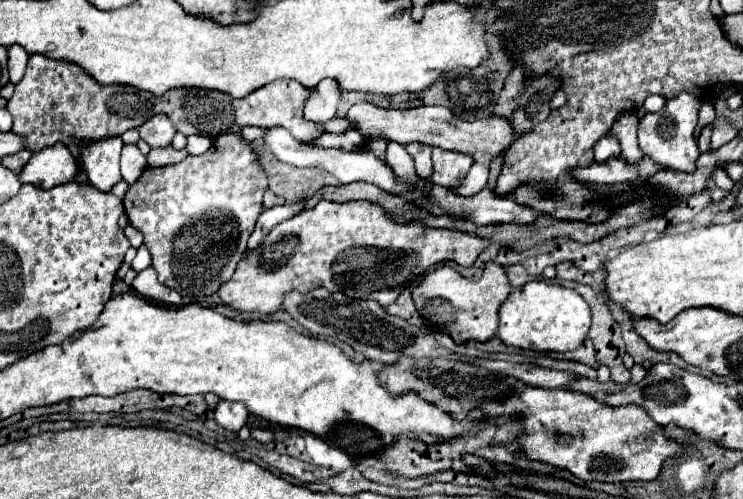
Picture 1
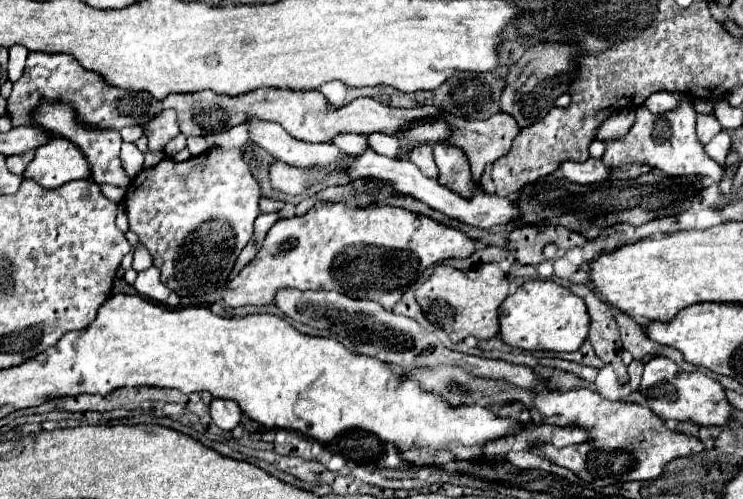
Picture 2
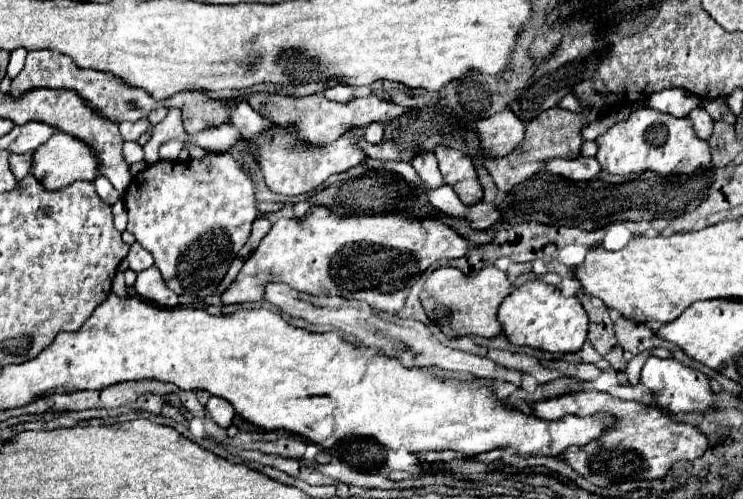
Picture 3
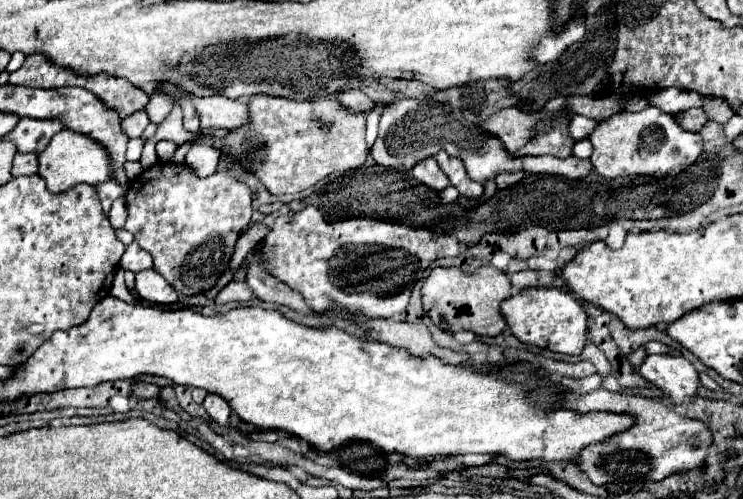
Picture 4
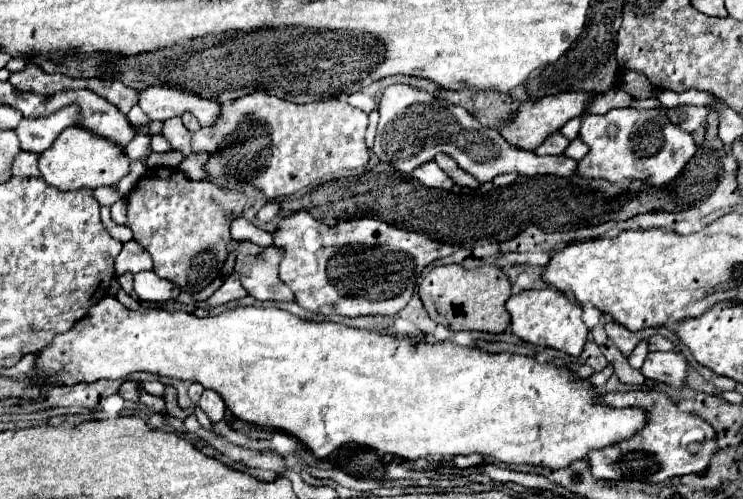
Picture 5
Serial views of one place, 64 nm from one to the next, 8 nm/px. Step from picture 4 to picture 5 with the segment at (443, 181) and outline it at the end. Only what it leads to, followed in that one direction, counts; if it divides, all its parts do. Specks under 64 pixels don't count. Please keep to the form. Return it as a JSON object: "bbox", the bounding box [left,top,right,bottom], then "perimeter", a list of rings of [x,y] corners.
{"bbox":[412,160,454,190],"perimeter":[[[430,160],[426,164],[420,164],[420,168],[416,168],[412,174],[414,174],[414,178],[418,178],[420,182],[424,182],[430,188],[450,190],[454,186],[452,184],[452,178],[446,176],[446,172],[434,160]]]}

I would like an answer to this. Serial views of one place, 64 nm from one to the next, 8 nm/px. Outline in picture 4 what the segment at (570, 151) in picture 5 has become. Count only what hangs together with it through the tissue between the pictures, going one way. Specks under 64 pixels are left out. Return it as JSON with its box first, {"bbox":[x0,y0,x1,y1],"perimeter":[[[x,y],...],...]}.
{"bbox":[574,140,594,158],"perimeter":[[[580,140],[580,142],[576,142],[574,144],[574,156],[578,156],[578,158],[590,158],[592,156],[592,152],[594,152],[594,148],[592,148],[592,142],[588,142],[588,140]]]}

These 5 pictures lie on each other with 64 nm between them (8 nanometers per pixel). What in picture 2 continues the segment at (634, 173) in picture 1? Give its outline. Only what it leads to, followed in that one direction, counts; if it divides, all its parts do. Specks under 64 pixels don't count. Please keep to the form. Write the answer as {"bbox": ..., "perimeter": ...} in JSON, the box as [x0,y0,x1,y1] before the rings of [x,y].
{"bbox":[560,158,612,184],"perimeter":[[[590,158],[584,164],[564,162],[560,170],[570,182],[578,182],[578,184],[594,184],[594,182],[604,182],[612,178],[612,168],[596,158]]]}

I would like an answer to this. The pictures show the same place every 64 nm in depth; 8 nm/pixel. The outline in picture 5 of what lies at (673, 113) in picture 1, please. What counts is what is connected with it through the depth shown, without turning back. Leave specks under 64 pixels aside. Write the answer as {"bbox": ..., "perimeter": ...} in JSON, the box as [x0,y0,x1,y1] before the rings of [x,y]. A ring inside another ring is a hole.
{"bbox":[578,108,696,188],"perimeter":[[[620,108],[610,110],[604,116],[586,114],[582,116],[580,138],[590,146],[588,156],[580,162],[578,176],[584,178],[604,178],[608,182],[622,182],[624,178],[648,180],[654,188],[670,184],[676,174],[686,166],[686,162],[696,154],[696,142],[692,134],[674,126],[662,108],[634,110]],[[614,126],[616,132],[610,136],[606,130]]]}

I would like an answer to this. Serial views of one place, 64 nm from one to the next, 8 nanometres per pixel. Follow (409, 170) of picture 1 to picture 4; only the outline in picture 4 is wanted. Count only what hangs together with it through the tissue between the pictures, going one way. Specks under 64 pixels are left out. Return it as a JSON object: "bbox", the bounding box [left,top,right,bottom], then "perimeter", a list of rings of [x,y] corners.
{"bbox":[366,112,380,146],"perimeter":[[[372,112],[366,116],[366,144],[372,146],[376,136],[378,136],[378,122],[380,122],[380,114]]]}

